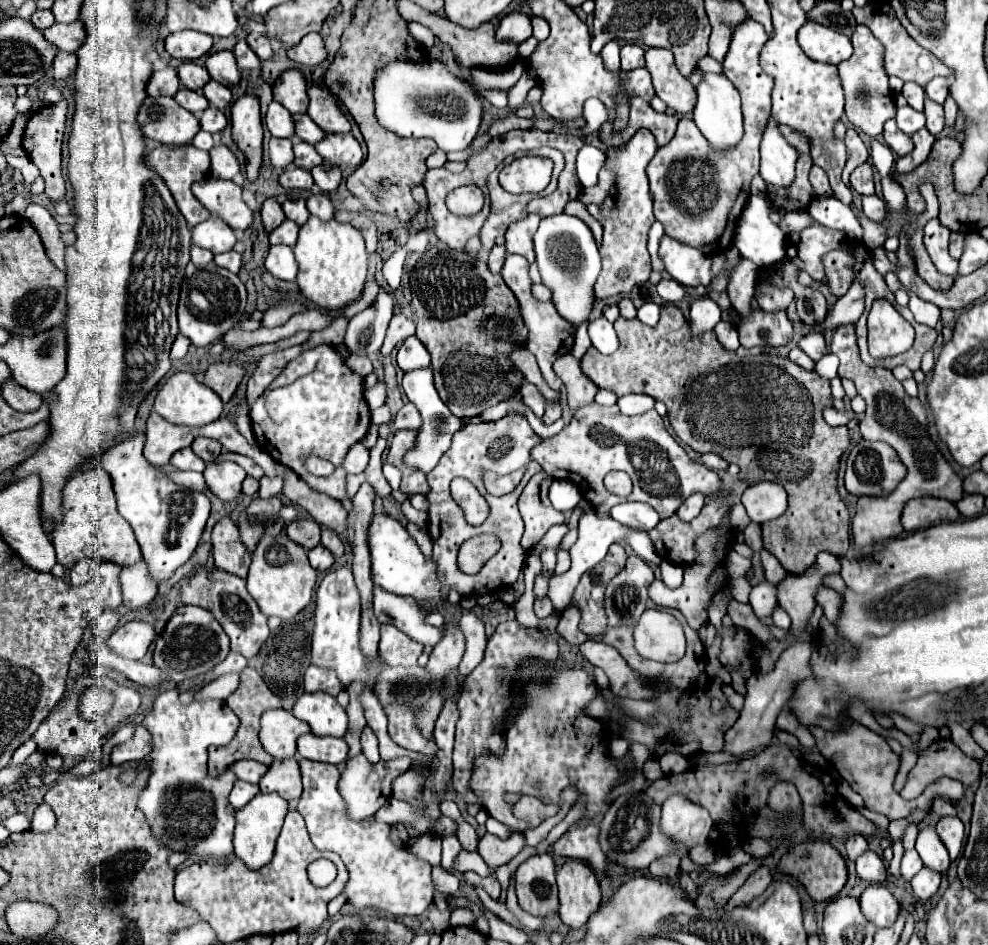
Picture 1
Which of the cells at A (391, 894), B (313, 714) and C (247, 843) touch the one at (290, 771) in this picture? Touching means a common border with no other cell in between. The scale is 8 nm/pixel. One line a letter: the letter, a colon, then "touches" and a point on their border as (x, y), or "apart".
A: touches (301, 777)
B: apart
C: touches (275, 792)

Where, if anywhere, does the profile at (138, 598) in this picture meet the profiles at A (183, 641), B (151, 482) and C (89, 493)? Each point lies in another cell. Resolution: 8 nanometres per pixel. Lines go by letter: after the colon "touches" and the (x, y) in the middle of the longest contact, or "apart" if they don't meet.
A: apart
B: touches (149, 570)
C: touches (133, 563)

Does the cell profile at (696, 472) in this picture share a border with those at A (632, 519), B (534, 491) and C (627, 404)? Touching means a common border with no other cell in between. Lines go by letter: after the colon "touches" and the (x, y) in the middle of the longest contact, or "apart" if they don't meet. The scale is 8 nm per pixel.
A: touches (646, 503)
B: touches (548, 473)
C: touches (632, 414)

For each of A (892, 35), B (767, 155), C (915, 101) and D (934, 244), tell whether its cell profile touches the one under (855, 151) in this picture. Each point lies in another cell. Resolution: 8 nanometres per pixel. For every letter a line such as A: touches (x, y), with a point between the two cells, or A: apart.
A: apart
B: apart
C: apart
D: apart

